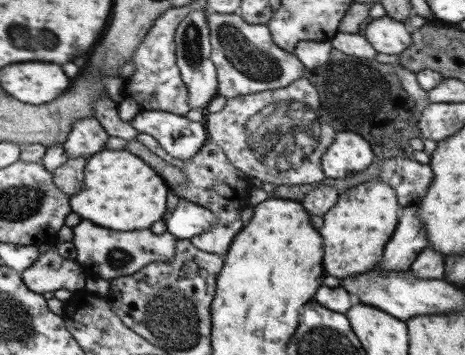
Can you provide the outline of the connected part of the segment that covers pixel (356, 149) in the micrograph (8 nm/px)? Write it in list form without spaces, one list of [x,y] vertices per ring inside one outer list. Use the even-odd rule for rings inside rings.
[[[342,131],[335,135],[334,141],[321,157],[321,163],[326,177],[344,179],[364,171],[379,158],[374,157],[374,151],[366,139],[352,131]]]

